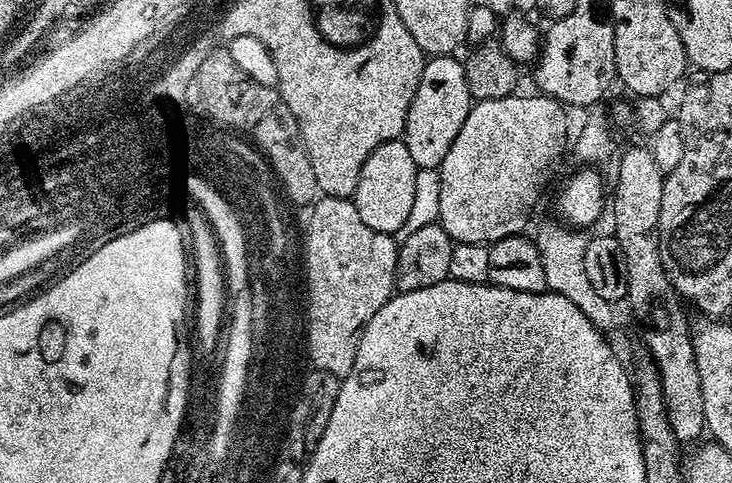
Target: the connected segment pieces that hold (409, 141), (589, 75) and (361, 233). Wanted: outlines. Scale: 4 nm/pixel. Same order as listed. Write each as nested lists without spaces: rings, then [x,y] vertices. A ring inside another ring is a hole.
[[[455,55],[431,57],[422,70],[418,90],[414,90],[414,102],[410,102],[402,139],[417,169],[439,169],[466,116],[471,112],[474,101],[466,86],[463,63],[456,59]]]
[[[577,6],[572,13],[551,21],[547,25],[548,33],[542,36],[542,51],[535,61],[536,84],[541,93],[559,100],[565,106],[573,104],[584,108],[587,104],[596,104],[608,92],[608,87],[617,83],[616,59],[614,58],[614,30],[607,19],[599,20],[590,9]]]
[[[323,195],[313,203],[310,211],[306,238],[302,240],[302,266],[306,268],[306,348],[313,363],[311,365],[317,371],[344,379],[353,368],[360,332],[394,294],[399,245],[391,233],[366,226],[358,215],[355,201],[350,198]]]

